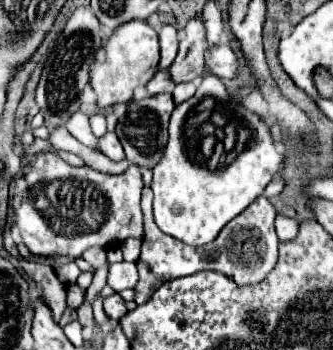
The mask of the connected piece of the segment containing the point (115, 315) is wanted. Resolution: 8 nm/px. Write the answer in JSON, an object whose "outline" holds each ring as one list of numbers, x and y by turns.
{"outline":[[111,294,111,296,103,298,103,310,105,310,109,320,119,320,123,314,127,314,125,302,119,294]]}

